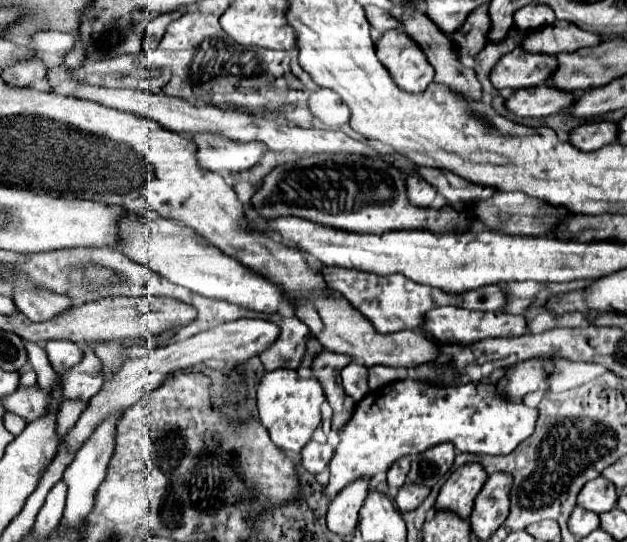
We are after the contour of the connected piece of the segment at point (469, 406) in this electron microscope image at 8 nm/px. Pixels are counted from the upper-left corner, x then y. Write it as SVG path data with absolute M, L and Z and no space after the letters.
M414 378L398 380L388 386L382 386L370 394L366 394L354 408L350 420L344 424L344 428L338 430L340 444L334 450L334 456L330 460L330 480L324 486L324 496L332 500L344 486L354 482L356 478L372 478L380 472L386 472L398 458L410 454L416 456L434 442L452 442L458 452L488 452L488 454L508 454L512 452L522 440L526 440L534 432L534 424L538 418L536 408L526 408L520 400L510 402L504 396L500 396L494 390L492 384L472 382L458 388L436 388L430 384L422 384Z

